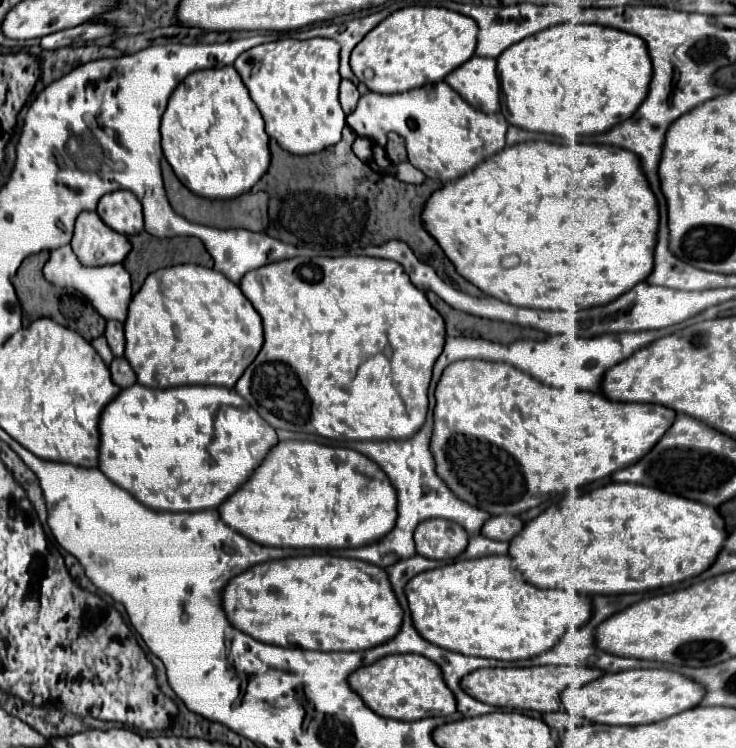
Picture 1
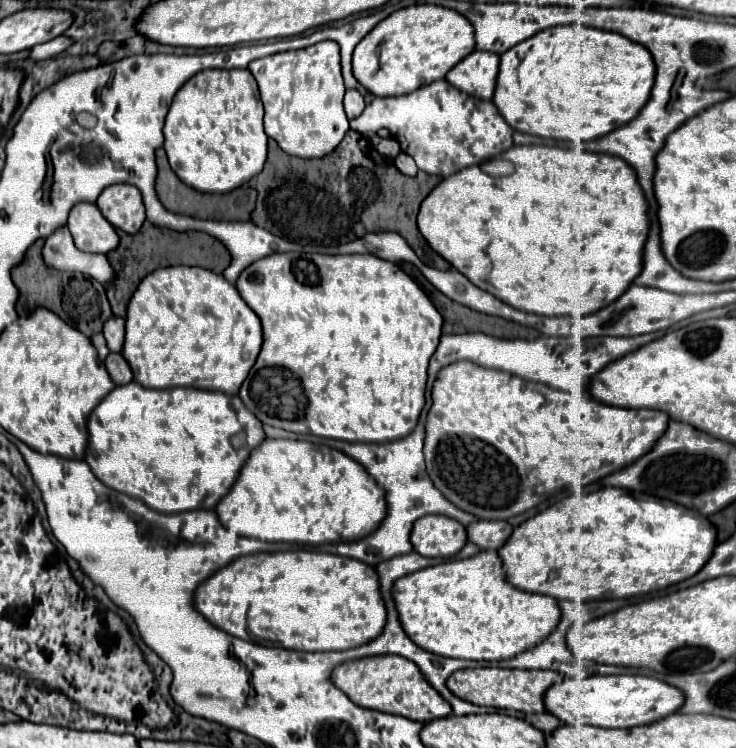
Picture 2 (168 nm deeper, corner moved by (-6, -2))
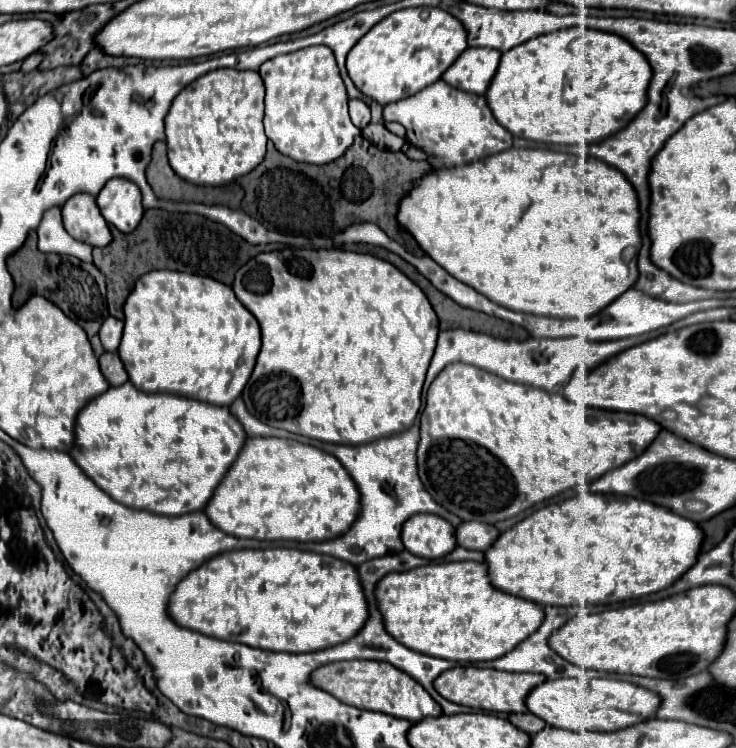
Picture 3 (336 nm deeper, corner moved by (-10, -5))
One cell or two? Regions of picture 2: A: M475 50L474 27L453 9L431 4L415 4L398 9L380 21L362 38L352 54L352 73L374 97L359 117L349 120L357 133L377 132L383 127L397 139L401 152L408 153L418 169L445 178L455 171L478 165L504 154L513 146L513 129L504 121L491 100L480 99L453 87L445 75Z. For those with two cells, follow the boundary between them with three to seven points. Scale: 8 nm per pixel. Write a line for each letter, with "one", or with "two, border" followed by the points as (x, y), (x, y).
A: two, border (444, 79), (433, 80), (404, 94), (375, 97)

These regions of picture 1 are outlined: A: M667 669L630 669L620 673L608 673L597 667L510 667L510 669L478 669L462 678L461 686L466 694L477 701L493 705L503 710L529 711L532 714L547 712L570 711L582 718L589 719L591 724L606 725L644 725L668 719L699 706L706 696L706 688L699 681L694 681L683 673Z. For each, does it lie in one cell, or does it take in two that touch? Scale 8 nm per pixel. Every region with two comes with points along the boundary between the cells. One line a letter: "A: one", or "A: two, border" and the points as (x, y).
A: two, border (601, 677), (581, 686), (568, 686), (561, 693), (561, 705), (563, 707)

